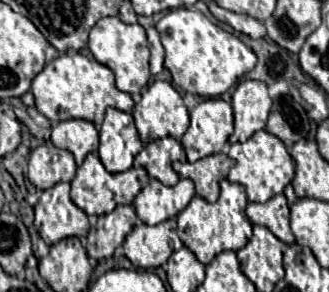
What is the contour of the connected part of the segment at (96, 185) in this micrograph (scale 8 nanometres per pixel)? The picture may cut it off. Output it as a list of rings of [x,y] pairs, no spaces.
[[[89,153],[83,161],[81,167],[77,167],[77,175],[71,181],[71,201],[83,209],[87,215],[103,215],[103,213],[111,213],[117,205],[131,205],[135,195],[147,185],[149,175],[147,171],[143,171],[143,167],[131,167],[123,173],[109,173],[99,155]]]

